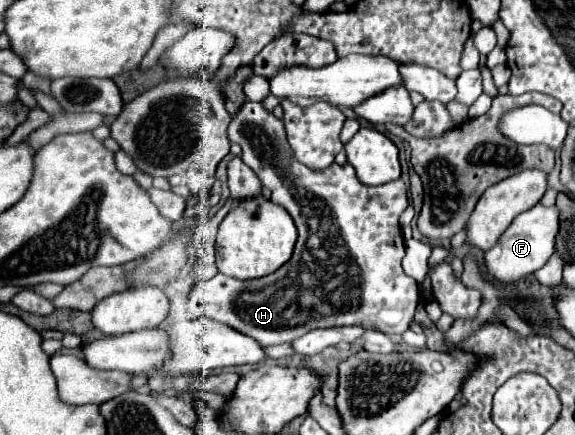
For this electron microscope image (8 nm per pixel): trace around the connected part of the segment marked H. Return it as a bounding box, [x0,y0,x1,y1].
[189,102,417,346]

